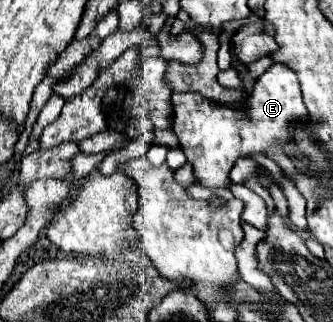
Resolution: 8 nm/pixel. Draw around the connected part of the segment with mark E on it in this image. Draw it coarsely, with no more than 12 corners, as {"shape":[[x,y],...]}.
{"shape":[[274,63],[242,111],[172,95],[194,175],[228,187],[238,157],[284,147],[306,119],[296,73]]}

